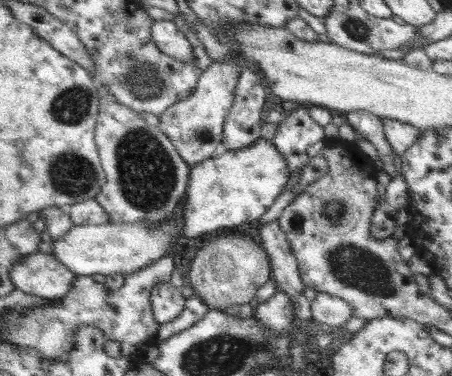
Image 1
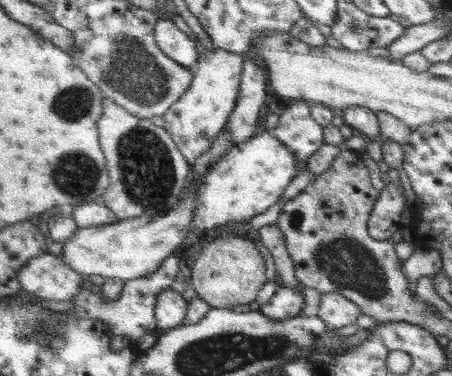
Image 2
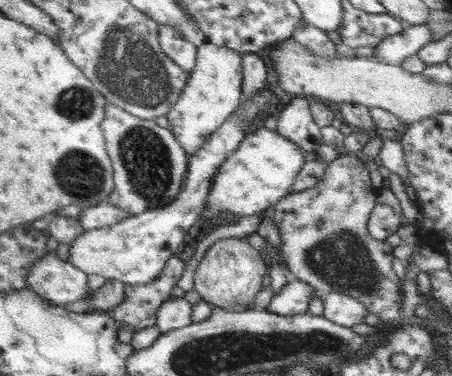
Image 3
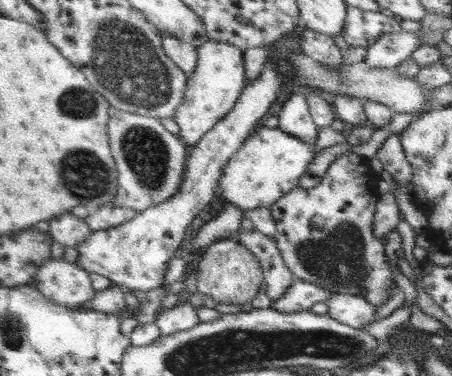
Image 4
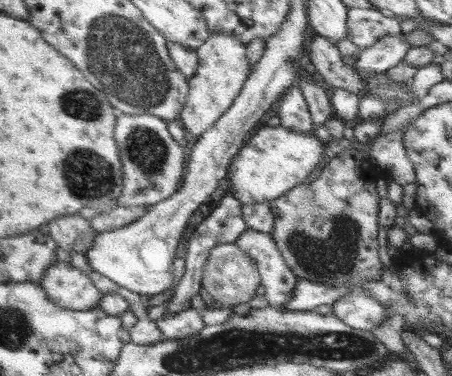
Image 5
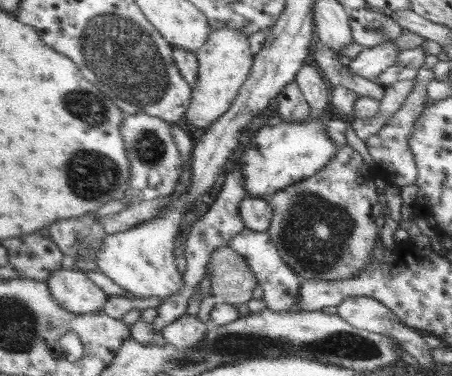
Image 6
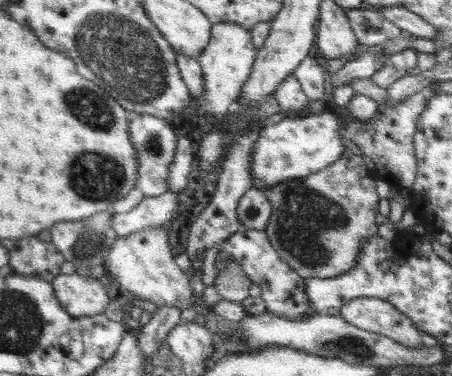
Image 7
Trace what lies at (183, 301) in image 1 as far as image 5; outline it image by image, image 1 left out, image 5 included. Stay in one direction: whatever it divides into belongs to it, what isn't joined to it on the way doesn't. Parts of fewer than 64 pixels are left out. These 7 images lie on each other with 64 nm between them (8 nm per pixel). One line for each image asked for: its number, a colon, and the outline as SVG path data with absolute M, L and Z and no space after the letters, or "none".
2: M165 290L159 294L159 306L157 306L157 318L159 318L159 330L173 330L185 324L189 312L189 300L185 300L175 290Z
3: M169 298L159 308L157 326L161 328L163 334L169 334L173 330L181 330L181 328L187 328L187 326L195 324L193 314L195 314L195 310L185 298Z
4: M181 304L181 306L175 306L175 308L167 308L157 318L157 326L161 328L163 336L179 334L179 332L191 330L199 324L201 324L199 310L193 308L191 304Z
5: M189 308L175 316L165 316L163 320L157 322L157 326L163 330L167 340L187 340L187 338L195 338L199 332L203 332L207 322L203 320L201 312Z

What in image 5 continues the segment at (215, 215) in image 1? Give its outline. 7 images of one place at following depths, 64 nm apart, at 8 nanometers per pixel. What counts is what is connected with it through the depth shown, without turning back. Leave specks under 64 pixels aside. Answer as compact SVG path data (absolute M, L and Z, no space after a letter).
M265 126L253 138L247 140L247 146L239 152L231 164L229 188L235 190L235 198L245 204L269 204L277 198L289 194L293 188L307 184L307 176L317 170L327 158L327 144L315 134L303 134L303 130L285 128L285 126Z

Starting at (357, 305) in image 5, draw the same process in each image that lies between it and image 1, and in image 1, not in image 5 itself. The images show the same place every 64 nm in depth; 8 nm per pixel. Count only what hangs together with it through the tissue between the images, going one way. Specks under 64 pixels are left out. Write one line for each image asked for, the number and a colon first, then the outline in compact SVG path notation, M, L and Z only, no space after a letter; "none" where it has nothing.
1: M323 292L315 294L311 306L313 306L315 322L319 322L323 328L335 328L335 326L339 328L353 316L353 308L347 302Z
2: M321 294L317 306L317 318L327 322L333 328L355 324L355 318L361 314L359 306L345 298L343 294Z
3: M323 294L323 318L351 328L353 324L361 324L361 320L369 314L367 306L347 294Z
4: M333 294L327 302L327 316L333 320L339 320L341 324L347 324L351 328L361 330L363 326L373 322L375 306L367 302L363 296L351 296L351 294Z

